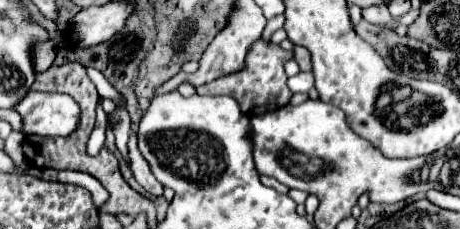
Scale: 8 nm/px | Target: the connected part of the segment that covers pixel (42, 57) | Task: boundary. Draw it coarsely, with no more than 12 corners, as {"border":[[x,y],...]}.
{"border":[[55,41],[33,49],[37,73],[47,71],[55,59]]}

